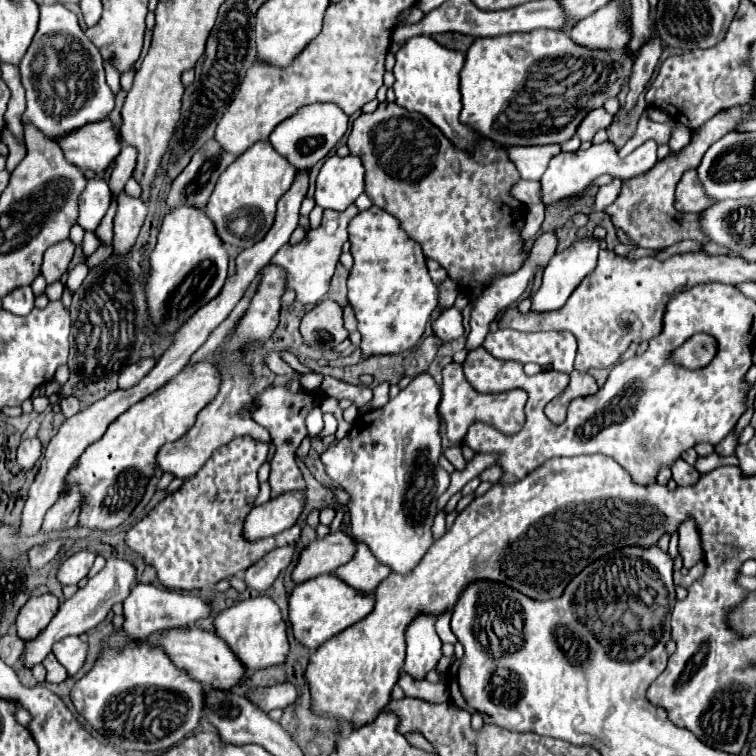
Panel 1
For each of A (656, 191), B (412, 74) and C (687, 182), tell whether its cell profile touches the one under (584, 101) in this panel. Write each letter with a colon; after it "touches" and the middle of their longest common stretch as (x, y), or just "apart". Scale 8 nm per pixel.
A: apart
B: touches (461, 101)
C: apart

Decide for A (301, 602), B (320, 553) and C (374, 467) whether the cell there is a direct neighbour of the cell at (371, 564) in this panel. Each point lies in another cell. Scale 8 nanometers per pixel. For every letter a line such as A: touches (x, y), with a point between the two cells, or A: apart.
A: touches (351, 585)
B: touches (350, 559)
C: touches (375, 555)

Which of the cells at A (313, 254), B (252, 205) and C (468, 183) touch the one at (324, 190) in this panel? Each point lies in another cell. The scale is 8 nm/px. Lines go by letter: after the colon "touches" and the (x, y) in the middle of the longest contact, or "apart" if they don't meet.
A: touches (340, 211)
B: apart
C: touches (363, 167)

